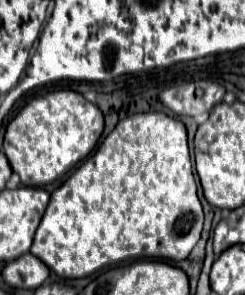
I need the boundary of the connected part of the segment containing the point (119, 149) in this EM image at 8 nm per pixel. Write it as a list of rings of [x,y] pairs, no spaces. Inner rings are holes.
[[[136,113],[122,119],[114,131],[52,195],[30,253],[42,259],[62,279],[80,279],[104,265],[118,265],[130,259],[182,261],[198,243],[204,213],[196,195],[188,135],[182,121],[160,113]]]

